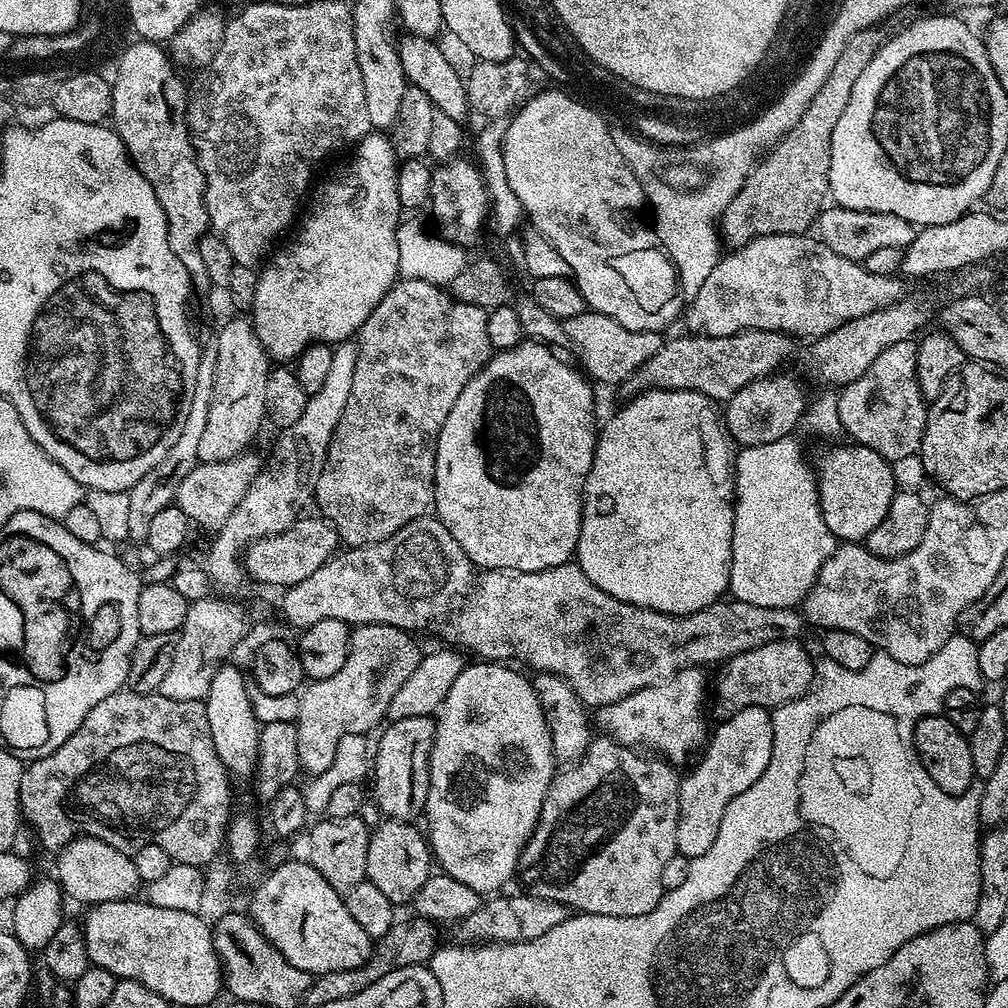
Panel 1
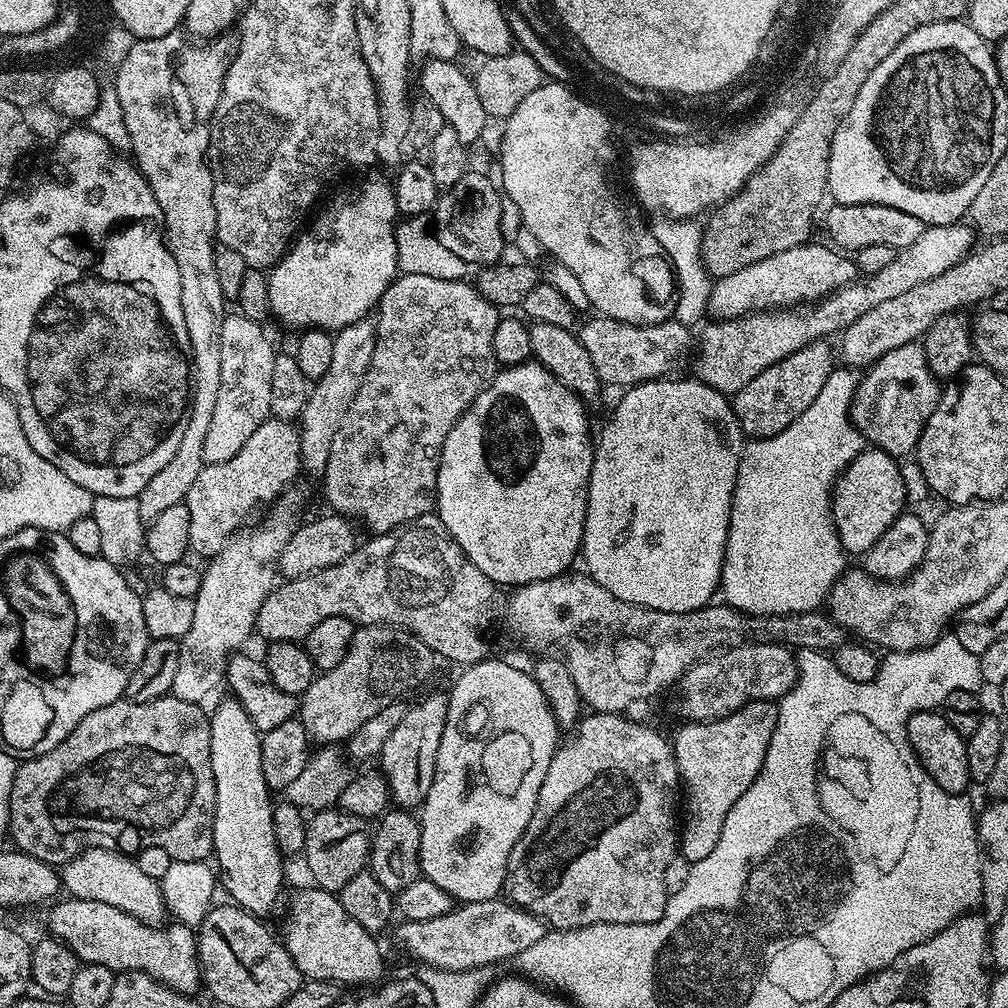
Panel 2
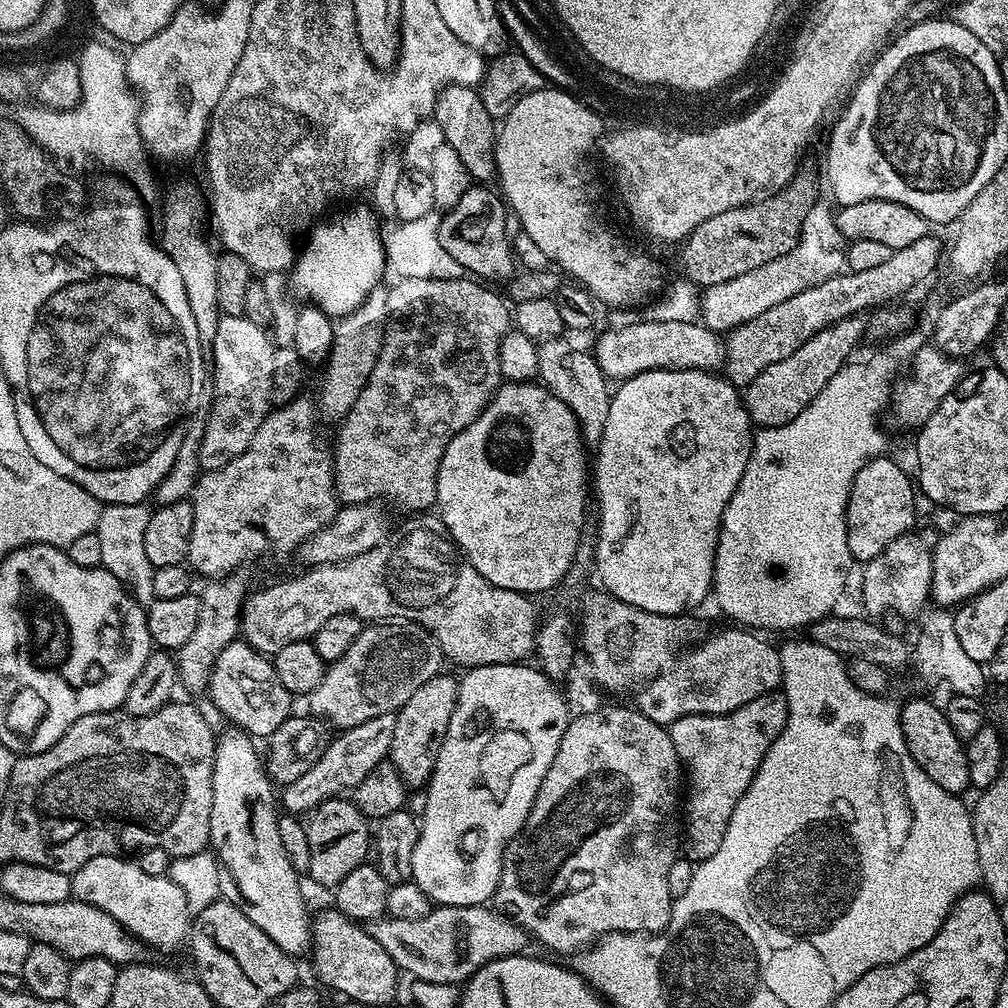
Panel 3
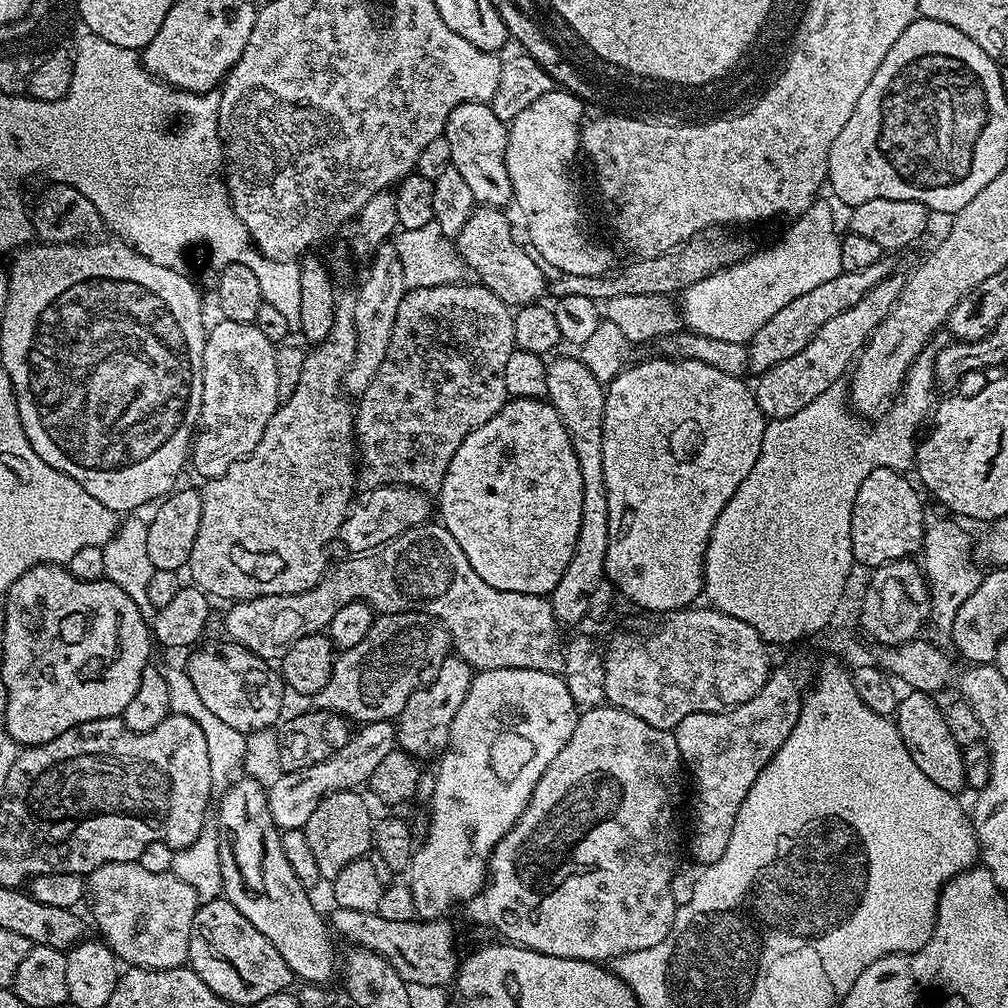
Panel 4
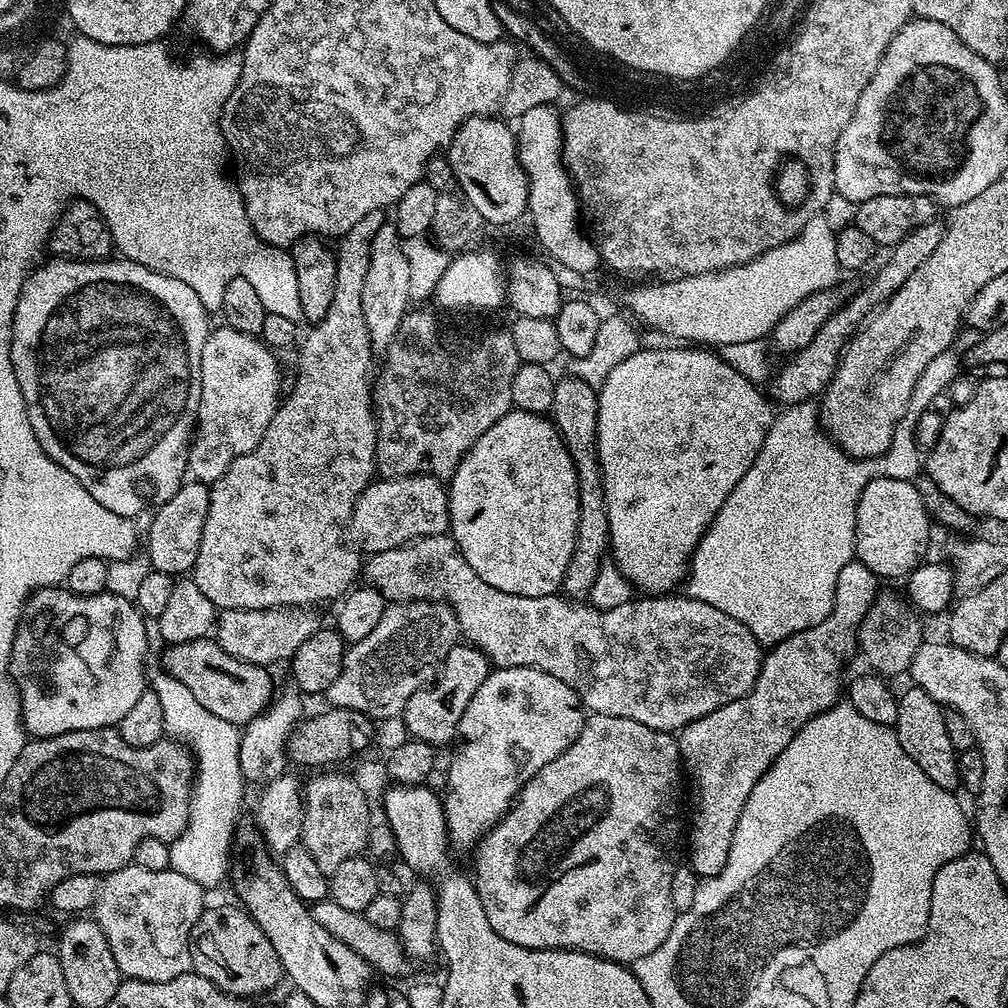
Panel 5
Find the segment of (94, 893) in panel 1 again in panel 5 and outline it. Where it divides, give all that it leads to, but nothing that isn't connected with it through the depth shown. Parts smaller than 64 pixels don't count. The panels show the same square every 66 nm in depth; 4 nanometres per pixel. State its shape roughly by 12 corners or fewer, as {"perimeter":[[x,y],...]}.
{"perimeter":[[127,864],[100,880],[96,924],[121,977],[192,967],[206,890]]}

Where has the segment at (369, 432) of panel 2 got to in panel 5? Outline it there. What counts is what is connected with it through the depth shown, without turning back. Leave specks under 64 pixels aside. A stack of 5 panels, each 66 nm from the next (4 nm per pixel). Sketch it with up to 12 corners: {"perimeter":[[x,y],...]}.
{"perimeter":[[405,312],[372,390],[381,477],[447,482],[513,411],[511,331]]}

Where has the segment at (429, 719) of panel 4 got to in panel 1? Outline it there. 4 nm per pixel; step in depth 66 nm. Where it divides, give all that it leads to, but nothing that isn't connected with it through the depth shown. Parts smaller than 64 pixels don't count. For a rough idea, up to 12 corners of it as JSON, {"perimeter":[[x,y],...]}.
{"perimeter":[[432,716],[393,720],[374,744],[380,816],[425,815]]}

